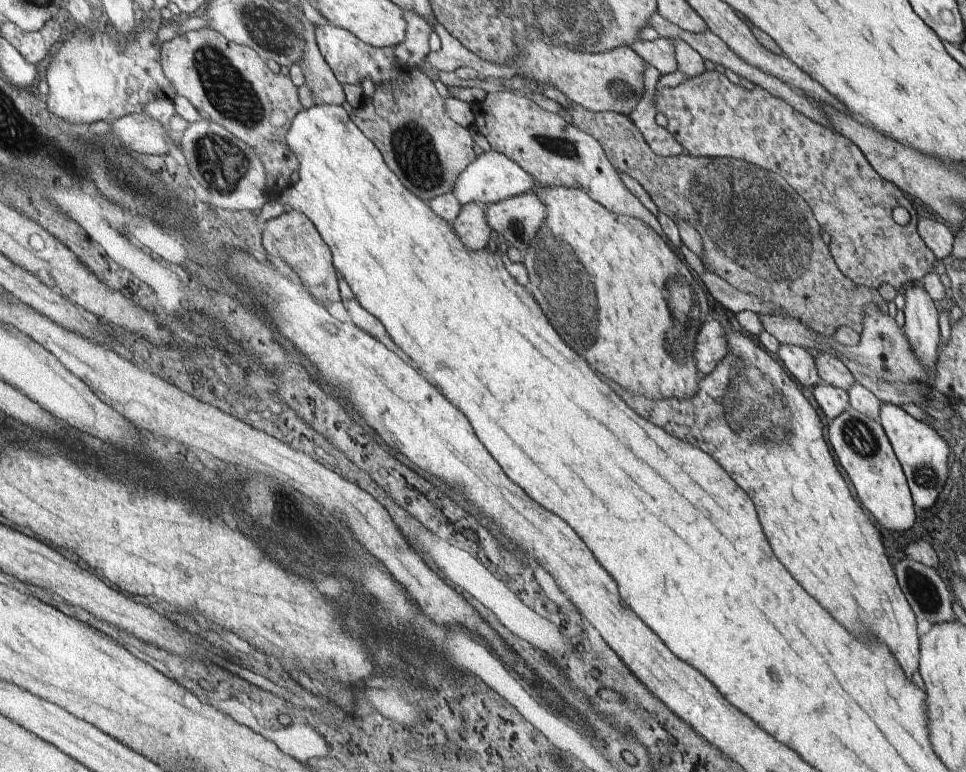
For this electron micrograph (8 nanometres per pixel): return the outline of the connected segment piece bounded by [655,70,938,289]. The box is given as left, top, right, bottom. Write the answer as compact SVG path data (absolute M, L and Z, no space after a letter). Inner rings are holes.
M704 71L676 87L655 89L657 109L668 118L668 132L683 146L684 151L696 157L721 156L754 163L783 176L789 185L808 203L815 219L824 232L830 234L829 249L837 267L852 283L877 289L884 282L895 289L924 278L934 272L938 258L917 231L918 212L902 191L889 180L884 180L866 160L862 151L840 133L818 124L798 112L784 99L755 85L752 90L731 83L725 74ZM896 206L906 208L910 214L908 224L898 225L892 217Z

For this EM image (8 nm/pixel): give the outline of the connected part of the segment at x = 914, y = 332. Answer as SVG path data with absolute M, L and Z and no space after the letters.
M919 283L905 293L903 329L913 346L917 359L929 370L935 369L937 346L941 340L934 299Z

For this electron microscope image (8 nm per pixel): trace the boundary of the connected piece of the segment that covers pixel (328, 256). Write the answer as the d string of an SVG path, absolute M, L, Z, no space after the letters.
M294 209L284 212L280 217L263 224L262 232L265 252L286 262L300 276L303 286L317 302L326 307L331 302L341 300L330 247L320 236L314 223L303 212Z

